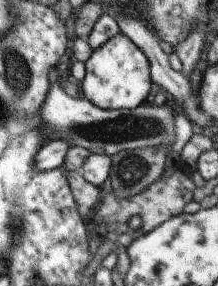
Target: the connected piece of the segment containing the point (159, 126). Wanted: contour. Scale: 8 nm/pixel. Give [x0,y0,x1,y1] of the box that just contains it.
[39,83,174,155]

